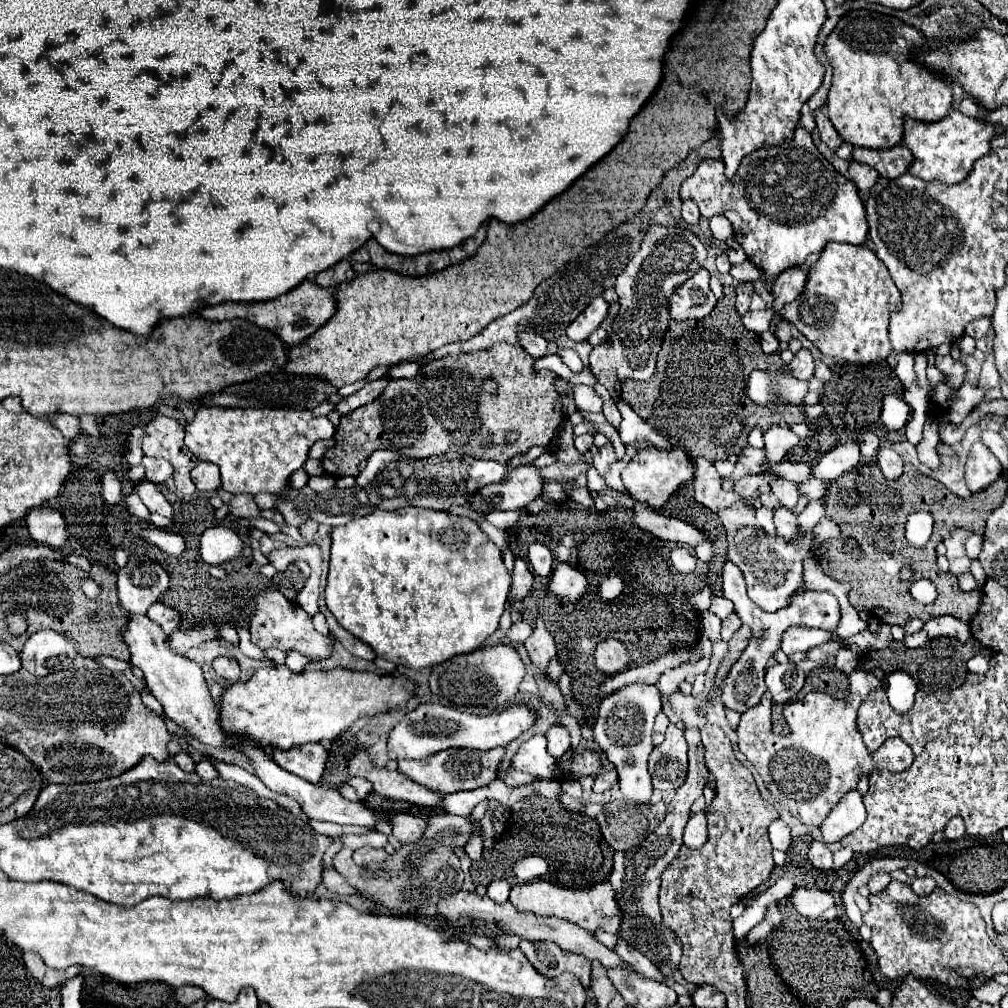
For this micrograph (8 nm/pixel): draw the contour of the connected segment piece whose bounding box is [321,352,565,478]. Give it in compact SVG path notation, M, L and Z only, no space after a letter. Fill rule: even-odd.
M453 354L441 360L431 360L429 364L423 364L419 374L415 378L407 380L393 380L389 386L369 404L353 410L349 416L341 418L341 426L335 434L337 446L335 450L327 450L323 456L323 470L331 476L357 476L359 464L369 458L373 450L393 450L401 452L401 456L409 458L429 458L437 454L447 452L459 452L467 454L471 458L479 460L494 460L507 464L515 454L527 452L531 446L547 446L555 432L561 428L565 412L561 404L561 396L557 388L553 386L553 380L557 378L551 370L539 370L537 374L531 370L533 358L529 354L513 354L505 362L501 362L497 368L493 368L493 356L491 366L477 366L477 354ZM483 380L495 380L497 388L489 394L481 388ZM509 430L519 430L519 440L513 446L505 446L501 438L507 436Z

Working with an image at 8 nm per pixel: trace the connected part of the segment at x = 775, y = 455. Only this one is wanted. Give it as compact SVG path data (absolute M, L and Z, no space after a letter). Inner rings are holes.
M775 424L771 428L767 428L765 432L765 454L767 454L767 462L775 464L781 462L787 452L799 444L797 434L791 432L791 428L787 424Z

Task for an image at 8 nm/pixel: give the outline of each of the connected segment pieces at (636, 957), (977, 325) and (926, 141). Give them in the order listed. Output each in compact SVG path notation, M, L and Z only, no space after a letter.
M619 938L619 940L617 940L617 944L615 944L613 952L615 952L623 962L627 962L631 968L635 968L637 972L641 972L643 976L653 976L655 980L665 980L665 978L661 976L661 972L657 972L655 964L653 964L647 956L643 956L641 952L631 950L631 948L629 948L629 944L625 944L625 940L623 940L623 938Z
M981 318L981 320L973 320L969 326L966 326L965 334L971 336L971 338L975 338L975 340L979 340L979 338L987 336L987 332L989 332L990 328L991 322L985 320L985 318Z
M951 110L939 122L921 122L921 120L905 120L905 136L903 144L913 152L915 160L909 168L911 174L925 182L941 180L945 184L959 184L973 170L973 162L985 156L991 150L991 138L997 134L997 128L991 122L977 120L971 116L963 116L959 110Z

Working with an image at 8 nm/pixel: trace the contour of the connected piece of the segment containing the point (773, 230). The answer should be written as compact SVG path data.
M801 126L797 128L797 132L795 132L793 140L789 140L789 144L781 144L781 148L763 148L761 152L753 152L753 156L747 156L747 158L741 162L741 168L737 170L737 176L733 178L733 182L729 182L729 180L725 178L724 163L721 162L721 160L701 160L699 166L697 166L697 170L693 172L693 176L689 176L689 180L685 180L685 184L681 186L681 200L693 200L693 202L699 206L699 210L701 210L701 218L711 218L711 216L715 216L715 214L725 216L725 218L733 224L735 240L743 246L747 258L749 258L759 270L763 270L767 278L775 278L779 272L783 272L783 270L787 270L787 268L791 268L791 266L803 264L809 254L821 252L827 242L847 242L847 244L857 244L857 246L859 246L859 244L865 244L865 240L867 240L867 230L869 230L869 228L867 228L867 220L865 220L865 206L863 206L863 202L861 202L861 198L859 198L859 194L857 194L857 186L853 184L853 180L847 180L845 176L841 176L841 174L831 166L831 162L821 156L821 152L817 150L817 146L815 146L813 140L811 140L811 134L809 134L805 128L801 128Z

